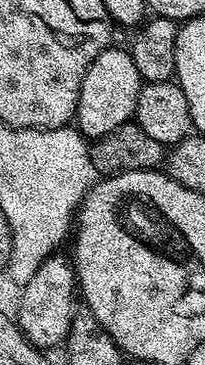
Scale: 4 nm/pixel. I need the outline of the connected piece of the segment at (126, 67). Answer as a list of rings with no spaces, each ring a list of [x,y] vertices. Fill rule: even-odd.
[[[111,45],[102,50],[88,65],[84,73],[84,81],[80,85],[78,98],[78,113],[76,116],[77,130],[86,136],[87,140],[102,139],[108,133],[120,129],[120,125],[134,119],[136,101],[140,97],[143,82],[136,69],[136,61],[132,61],[129,50],[122,51],[117,45]]]

